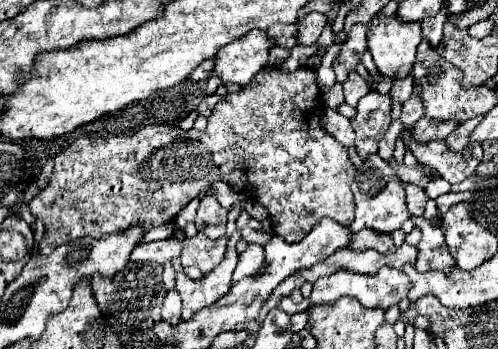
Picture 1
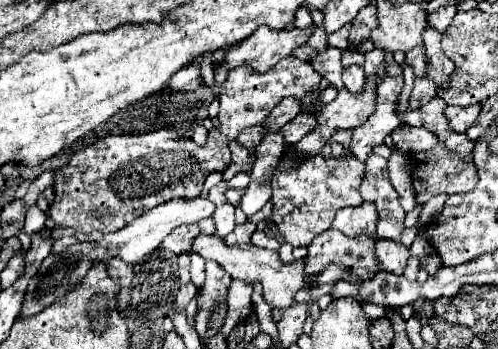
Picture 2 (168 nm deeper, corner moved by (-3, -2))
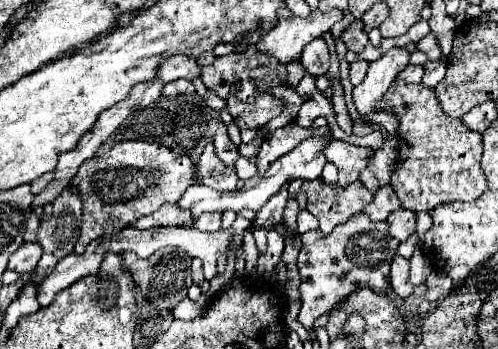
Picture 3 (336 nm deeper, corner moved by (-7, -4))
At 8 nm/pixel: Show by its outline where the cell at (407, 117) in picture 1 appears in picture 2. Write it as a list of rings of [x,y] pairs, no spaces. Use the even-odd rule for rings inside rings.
[[[427,76],[415,78],[415,88],[411,92],[409,104],[411,104],[411,108],[419,108],[419,106],[423,106],[425,102],[429,102],[435,96],[437,96],[435,82],[431,82],[431,78],[427,78]]]

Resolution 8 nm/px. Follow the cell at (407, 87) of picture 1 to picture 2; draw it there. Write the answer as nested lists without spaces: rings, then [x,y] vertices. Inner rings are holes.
[[[419,48],[419,50],[409,50],[407,52],[407,58],[405,58],[417,76],[425,76],[425,66],[427,66],[427,58],[425,58],[425,50]]]

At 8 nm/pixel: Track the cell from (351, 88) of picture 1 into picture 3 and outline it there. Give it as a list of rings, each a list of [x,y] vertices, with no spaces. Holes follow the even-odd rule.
[[[359,60],[359,62],[351,64],[351,84],[353,86],[363,82],[363,78],[367,74],[367,66],[369,66],[369,62],[365,62],[365,60]]]

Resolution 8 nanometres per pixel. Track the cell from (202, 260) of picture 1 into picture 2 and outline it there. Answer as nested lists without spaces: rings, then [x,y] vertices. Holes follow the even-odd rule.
[[[247,220],[245,224],[237,224],[237,226],[235,226],[235,230],[233,230],[229,236],[225,236],[225,242],[227,242],[229,246],[249,242],[255,230],[257,230],[257,224],[255,224],[255,222],[251,222],[251,220]]]

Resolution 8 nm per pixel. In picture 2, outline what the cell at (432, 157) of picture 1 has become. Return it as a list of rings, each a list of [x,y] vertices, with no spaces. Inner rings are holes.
[[[399,126],[391,132],[391,138],[395,142],[395,148],[401,152],[425,152],[433,148],[439,140],[435,134],[431,134],[427,128],[411,128],[411,126]]]

